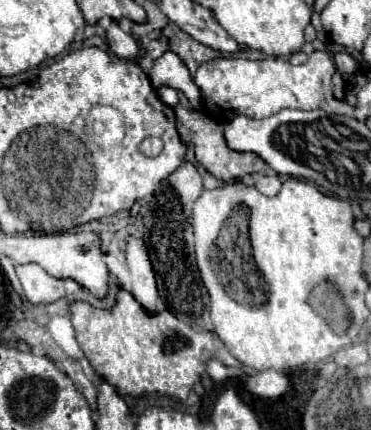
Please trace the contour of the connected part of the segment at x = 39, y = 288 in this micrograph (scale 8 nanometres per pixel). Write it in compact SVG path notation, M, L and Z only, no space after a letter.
M17 266L17 276L23 286L23 296L31 304L51 304L67 294L63 282L51 278L41 266Z

